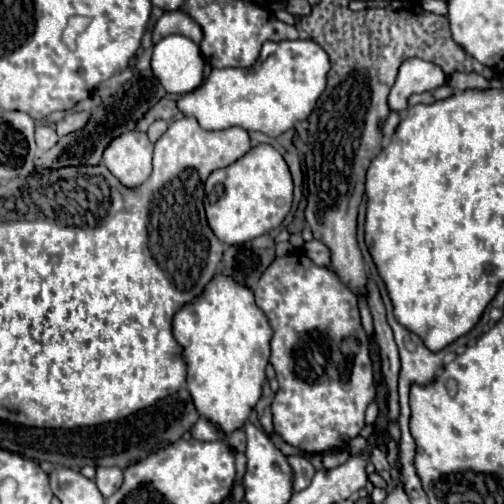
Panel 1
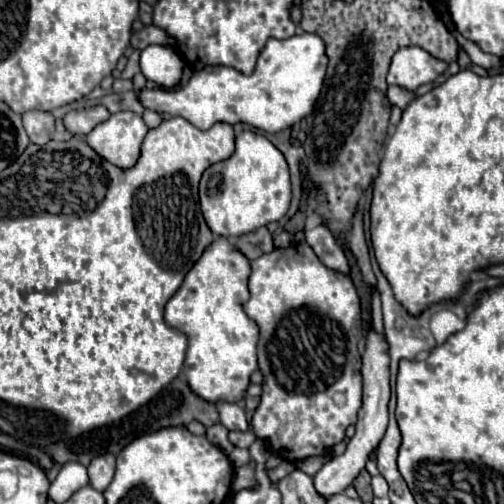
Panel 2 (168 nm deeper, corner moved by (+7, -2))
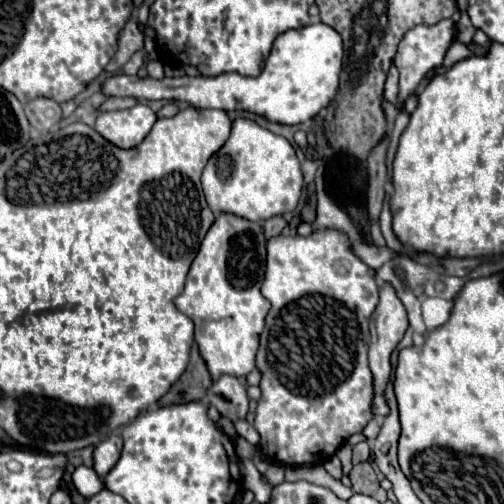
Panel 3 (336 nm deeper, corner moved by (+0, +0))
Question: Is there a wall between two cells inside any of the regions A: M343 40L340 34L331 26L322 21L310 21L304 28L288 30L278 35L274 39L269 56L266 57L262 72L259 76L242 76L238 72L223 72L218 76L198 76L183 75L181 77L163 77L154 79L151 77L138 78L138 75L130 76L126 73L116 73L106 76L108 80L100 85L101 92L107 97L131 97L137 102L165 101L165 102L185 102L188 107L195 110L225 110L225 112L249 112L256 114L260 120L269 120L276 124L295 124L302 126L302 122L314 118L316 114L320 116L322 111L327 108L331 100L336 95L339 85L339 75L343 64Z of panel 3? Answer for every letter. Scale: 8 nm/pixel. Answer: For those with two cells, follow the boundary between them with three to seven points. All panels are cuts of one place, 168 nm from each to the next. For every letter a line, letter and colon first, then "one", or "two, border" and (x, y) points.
A: one

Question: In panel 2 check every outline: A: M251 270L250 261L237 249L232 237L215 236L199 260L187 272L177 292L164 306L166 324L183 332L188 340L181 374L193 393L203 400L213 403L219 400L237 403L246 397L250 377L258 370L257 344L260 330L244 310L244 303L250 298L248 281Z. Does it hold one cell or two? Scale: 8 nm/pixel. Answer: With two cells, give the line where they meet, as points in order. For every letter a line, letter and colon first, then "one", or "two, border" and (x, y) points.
A: one

